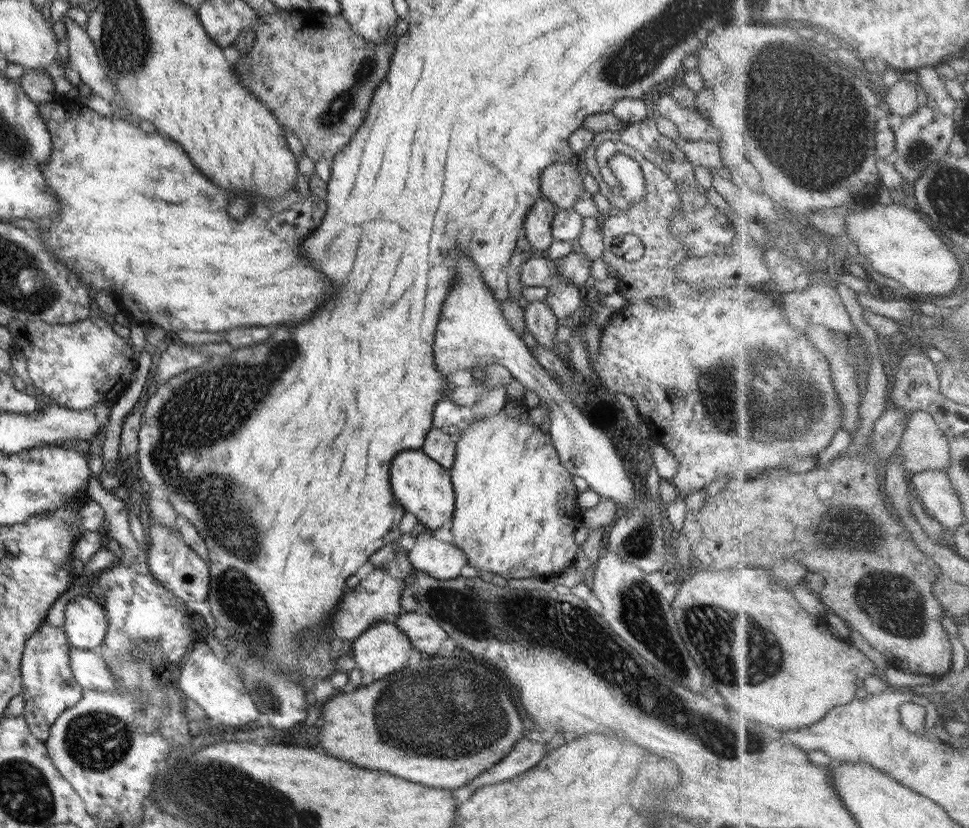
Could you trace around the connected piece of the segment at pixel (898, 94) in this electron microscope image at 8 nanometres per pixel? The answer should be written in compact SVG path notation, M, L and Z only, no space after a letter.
M901 80L887 91L886 102L890 105L891 111L901 117L914 116L920 110L920 83Z

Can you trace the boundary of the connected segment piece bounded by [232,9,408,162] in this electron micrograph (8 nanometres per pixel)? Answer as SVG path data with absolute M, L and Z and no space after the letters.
M276 10L273 14L268 14L260 20L260 24L256 26L255 34L256 38L254 39L253 46L248 48L246 54L242 54L239 56L239 60L236 64L232 65L232 69L234 69L234 73L236 73L236 77L238 77L238 81L242 81L242 85L246 84L246 88L250 89L250 93L254 95L254 97L258 97L258 99L262 100L262 103L270 109L270 112L274 114L276 120L282 128L284 132L286 129L288 131L292 131L300 142L302 143L303 150L306 155L310 157L315 162L326 158L328 160L332 160L338 152L340 152L349 142L354 133L358 130L358 127L362 124L364 120L364 116L366 116L366 111L370 106L370 100L372 100L372 96L374 96L374 90L382 84L382 80L386 78L386 72L388 72L388 66L391 64L391 59L394 54L394 48L398 44L396 44L396 40L398 37L402 36L408 30L408 22L405 19L399 19L396 26L394 26L394 31L392 31L392 35L388 35L384 41L378 41L378 43L374 43L374 41L368 41L360 36L358 33L350 27L350 23L346 20L346 17L341 14L336 15L326 15L322 11L311 11L311 10Z

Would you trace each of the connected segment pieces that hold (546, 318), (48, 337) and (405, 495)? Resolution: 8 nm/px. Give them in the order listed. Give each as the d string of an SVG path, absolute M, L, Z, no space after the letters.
M545 301L529 302L524 308L523 318L526 328L535 337L537 344L550 348L560 356L558 341L555 337L556 328L560 322L547 303Z
M88 318L72 324L12 320L7 330L14 338L14 350L26 358L33 386L56 404L72 410L88 410L96 404L120 397L136 370L139 353L130 341L118 336L104 318Z
M406 449L398 453L390 463L390 488L405 512L412 513L418 522L426 524L430 532L436 531L452 520L455 492L449 469L432 460L421 450Z

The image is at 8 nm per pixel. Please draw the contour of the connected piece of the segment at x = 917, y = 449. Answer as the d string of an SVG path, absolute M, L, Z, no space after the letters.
M926 410L911 414L911 419L898 450L898 459L902 459L906 469L914 473L948 471L952 466L952 438Z

